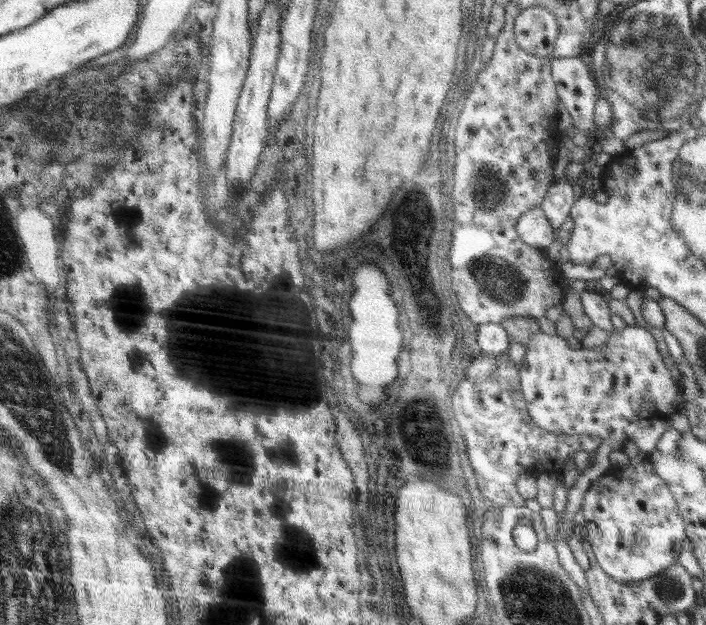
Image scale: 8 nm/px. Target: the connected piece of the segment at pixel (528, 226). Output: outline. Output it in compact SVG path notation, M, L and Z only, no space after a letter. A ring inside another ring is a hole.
M540 206L525 212L517 220L519 237L530 246L546 250L553 241L553 228Z

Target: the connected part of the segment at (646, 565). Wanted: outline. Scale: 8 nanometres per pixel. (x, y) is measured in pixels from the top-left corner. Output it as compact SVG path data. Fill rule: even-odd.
M649 460L641 462L646 466L646 484L642 470L624 470L620 480L604 475L591 482L592 486L584 493L581 504L586 521L586 536L582 538L591 544L600 568L620 582L649 579L666 570L678 561L683 540L687 538L683 518L666 481L658 476Z

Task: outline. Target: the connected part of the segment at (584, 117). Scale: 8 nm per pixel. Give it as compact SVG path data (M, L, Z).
M580 56L553 59L551 75L556 83L556 94L564 103L572 124L594 138L594 106L601 90L591 70Z

